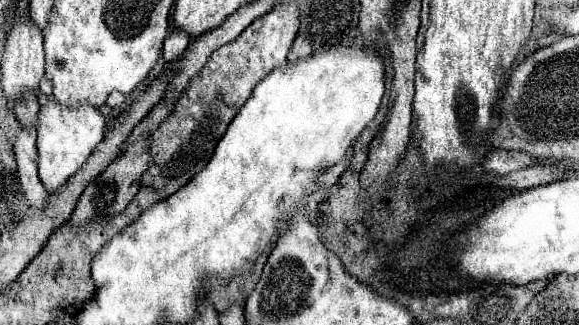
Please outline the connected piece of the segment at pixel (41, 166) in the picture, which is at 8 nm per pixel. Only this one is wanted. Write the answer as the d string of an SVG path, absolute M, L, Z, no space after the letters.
M50 98L40 106L38 112L38 176L48 192L58 190L70 176L78 172L78 168L88 160L88 156L96 150L96 146L104 140L106 120L102 112L94 106L68 108Z

